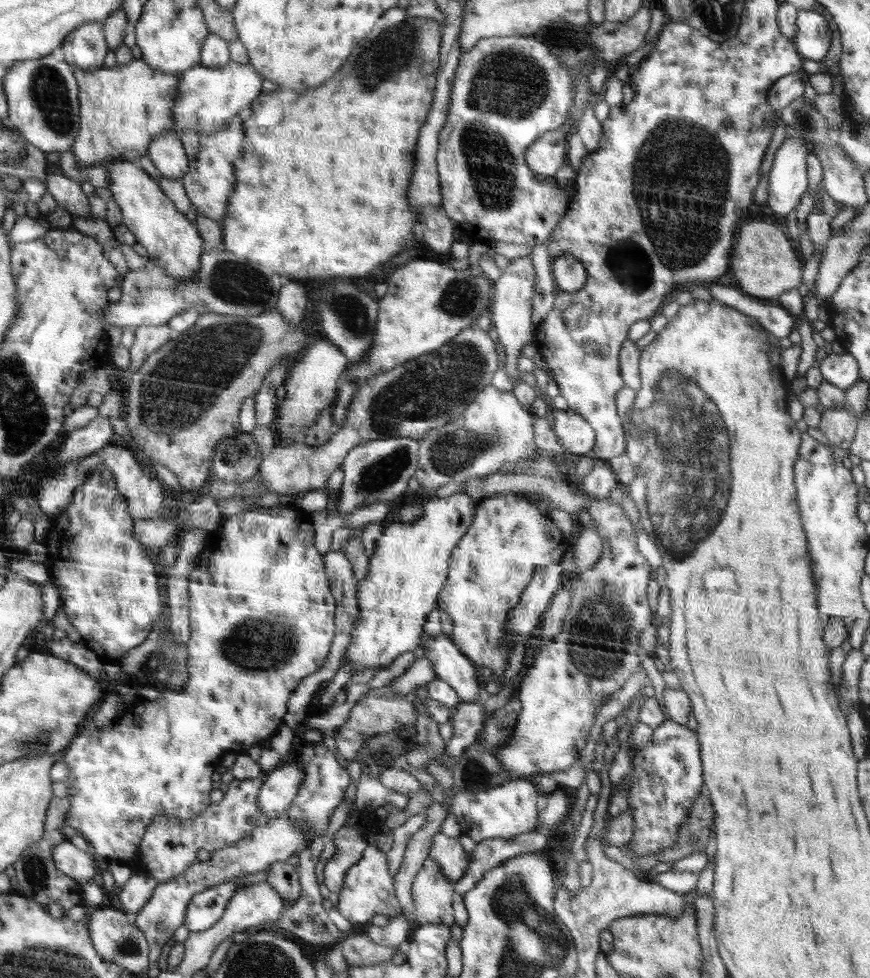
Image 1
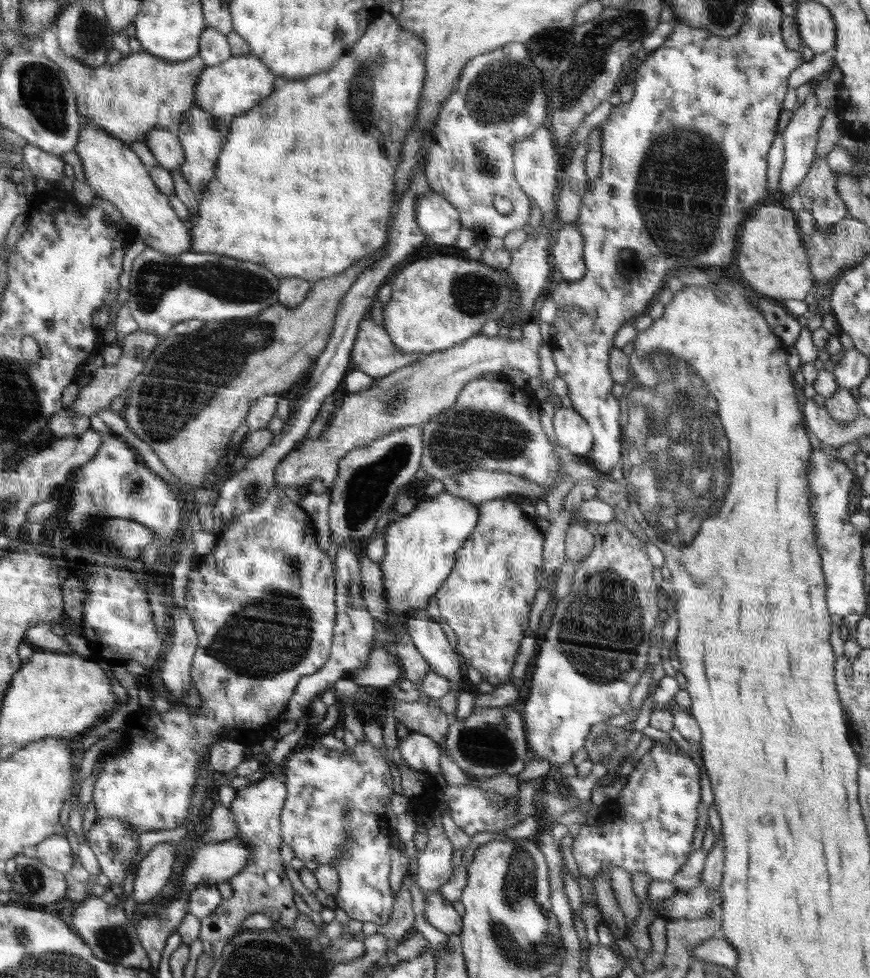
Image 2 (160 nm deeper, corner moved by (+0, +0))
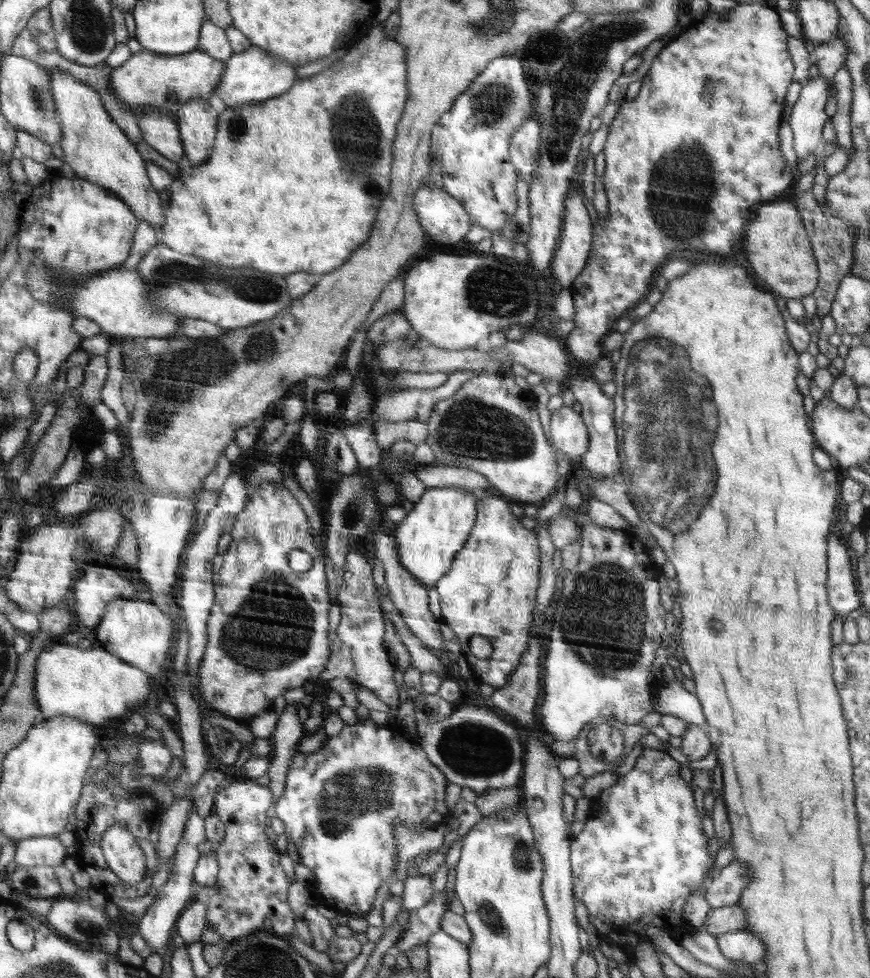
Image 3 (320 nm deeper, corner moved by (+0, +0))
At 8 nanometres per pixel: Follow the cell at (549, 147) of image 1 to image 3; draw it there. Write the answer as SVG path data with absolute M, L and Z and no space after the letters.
M535 118L526 119L510 137L509 161L515 166L519 180L528 185L534 182L540 144L540 123Z

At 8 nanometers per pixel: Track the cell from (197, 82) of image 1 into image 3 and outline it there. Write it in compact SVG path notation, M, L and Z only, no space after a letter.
M251 46L248 50L233 54L225 65L224 75L214 95L223 100L226 107L262 102L283 95L297 82L295 68L277 56Z

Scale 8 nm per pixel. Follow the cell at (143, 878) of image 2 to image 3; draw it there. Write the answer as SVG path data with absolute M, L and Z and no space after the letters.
M182 797L161 815L162 825L159 827L159 864L166 864L170 857L175 854L176 847L183 837L187 823L188 813L192 809L192 802Z

